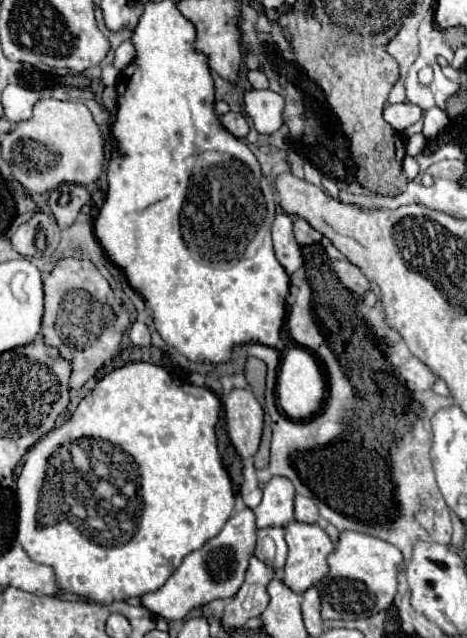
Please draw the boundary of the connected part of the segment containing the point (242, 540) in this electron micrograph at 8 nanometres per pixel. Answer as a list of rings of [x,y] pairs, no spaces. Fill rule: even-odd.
[[[240,508],[226,522],[222,532],[208,540],[200,550],[188,554],[180,568],[168,578],[168,582],[150,594],[142,596],[142,604],[160,618],[182,620],[192,608],[198,608],[216,598],[232,598],[244,582],[248,560],[256,546],[256,524],[250,508]]]

